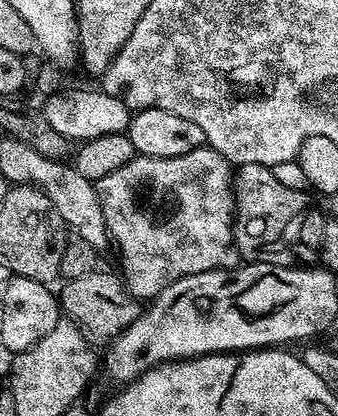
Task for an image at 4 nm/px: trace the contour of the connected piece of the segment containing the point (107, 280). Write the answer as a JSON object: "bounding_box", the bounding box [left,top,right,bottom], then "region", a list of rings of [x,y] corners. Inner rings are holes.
{"bounding_box":[58,268,142,348],"region":[[[97,268],[86,276],[67,279],[63,283],[64,291],[59,291],[58,301],[67,321],[72,322],[86,336],[93,347],[104,348],[124,329],[139,317],[142,306],[137,299],[128,293],[121,275],[103,274],[103,269]]]}

